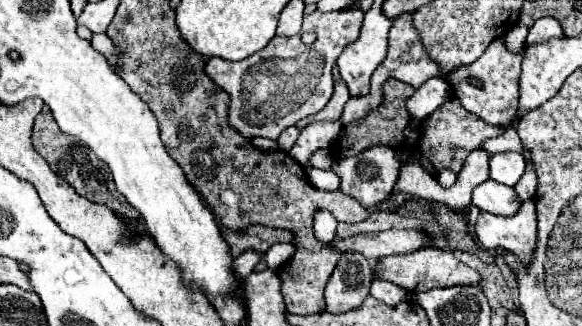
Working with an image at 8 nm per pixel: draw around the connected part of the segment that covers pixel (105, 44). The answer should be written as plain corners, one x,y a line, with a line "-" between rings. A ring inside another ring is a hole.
92,34
90,44
92,44
98,52
102,52
106,58
112,58
112,56
114,56
114,46
112,46
112,42
110,42
110,38
108,38
106,34

